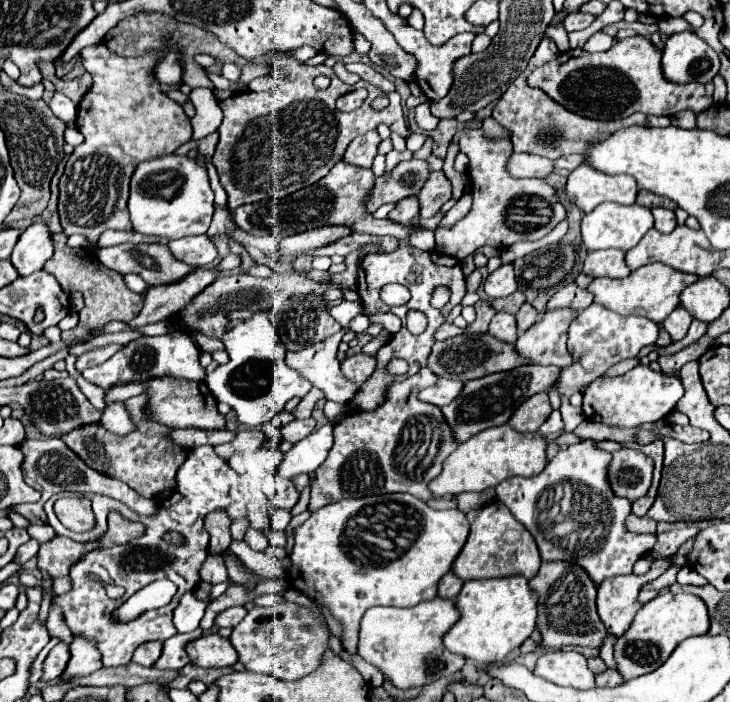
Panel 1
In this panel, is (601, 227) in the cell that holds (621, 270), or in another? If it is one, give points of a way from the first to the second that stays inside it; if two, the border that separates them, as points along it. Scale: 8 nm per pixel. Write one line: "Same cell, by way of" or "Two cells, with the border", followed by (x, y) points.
Two cells, with the border (589, 252), (603, 249), (620, 249), (625, 253)

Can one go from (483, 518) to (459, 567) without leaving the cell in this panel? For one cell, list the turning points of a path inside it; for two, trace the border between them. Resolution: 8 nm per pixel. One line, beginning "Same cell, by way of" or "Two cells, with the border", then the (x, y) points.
Same cell, by way of (472, 545)

